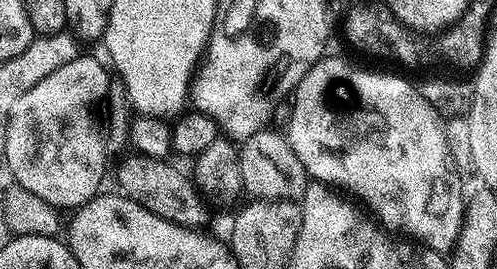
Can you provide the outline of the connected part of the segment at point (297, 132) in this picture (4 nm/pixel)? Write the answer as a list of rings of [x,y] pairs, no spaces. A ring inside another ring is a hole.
[[[330,53],[320,61],[316,61],[316,65],[312,65],[312,69],[308,69],[308,73],[304,73],[304,77],[292,92],[291,107],[291,123],[284,130],[284,134],[289,139],[296,157],[300,157],[300,165],[304,165],[307,176],[311,180],[325,183],[335,189],[341,189],[347,196],[357,200],[359,204],[367,203],[371,207],[369,210],[372,212],[373,218],[387,232],[409,237],[411,240],[417,241],[421,246],[431,247],[433,251],[453,252],[454,242],[457,241],[458,234],[462,228],[464,214],[462,183],[458,180],[458,171],[454,168],[453,161],[450,160],[450,143],[446,140],[445,129],[442,128],[443,116],[422,96],[421,90],[417,86],[413,87],[408,80],[401,79],[398,75],[385,75],[382,71],[365,71],[362,67],[353,67],[348,60],[337,59],[333,53]]]

